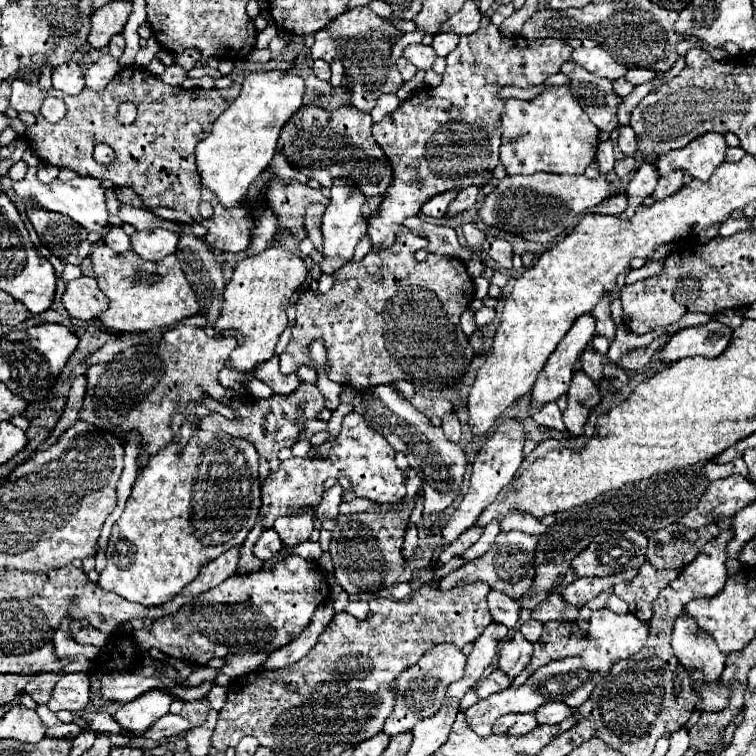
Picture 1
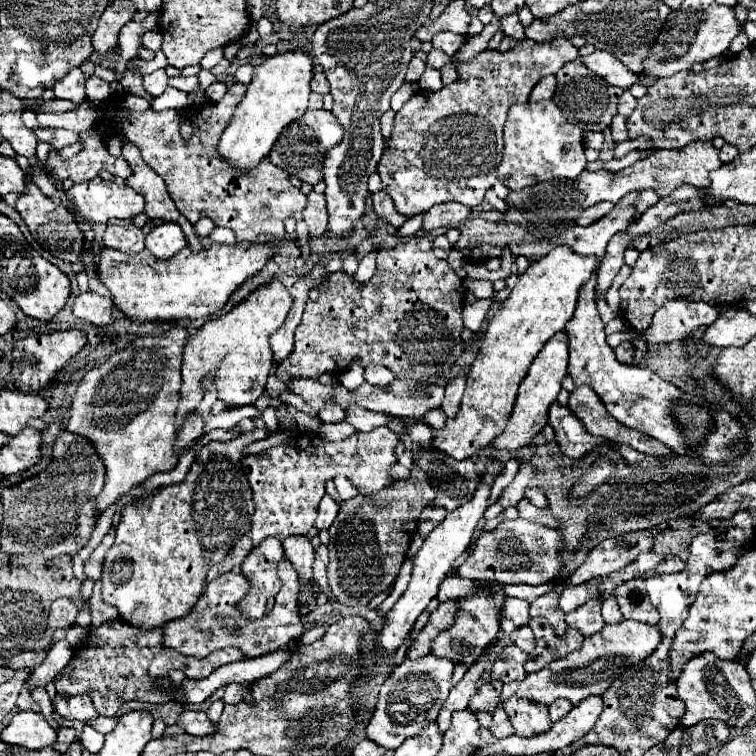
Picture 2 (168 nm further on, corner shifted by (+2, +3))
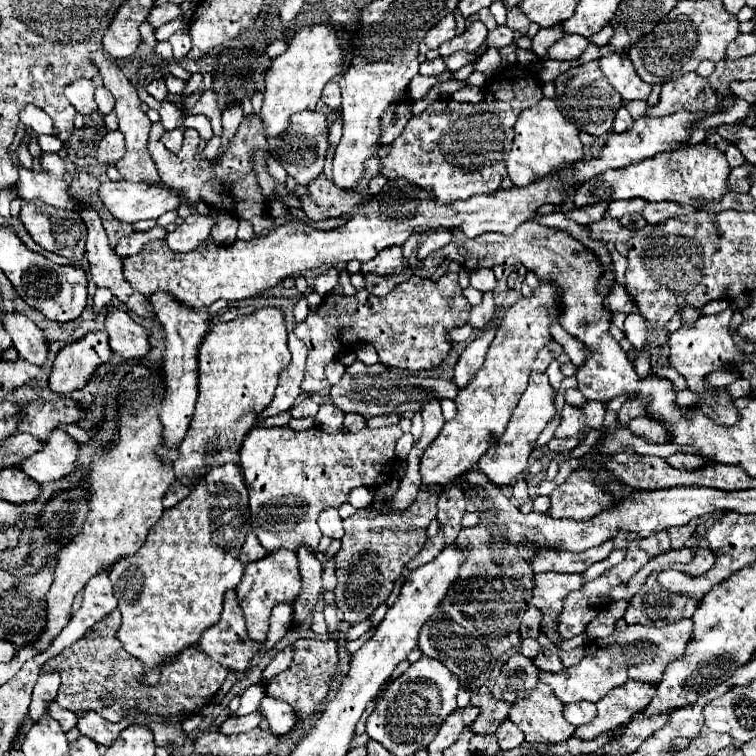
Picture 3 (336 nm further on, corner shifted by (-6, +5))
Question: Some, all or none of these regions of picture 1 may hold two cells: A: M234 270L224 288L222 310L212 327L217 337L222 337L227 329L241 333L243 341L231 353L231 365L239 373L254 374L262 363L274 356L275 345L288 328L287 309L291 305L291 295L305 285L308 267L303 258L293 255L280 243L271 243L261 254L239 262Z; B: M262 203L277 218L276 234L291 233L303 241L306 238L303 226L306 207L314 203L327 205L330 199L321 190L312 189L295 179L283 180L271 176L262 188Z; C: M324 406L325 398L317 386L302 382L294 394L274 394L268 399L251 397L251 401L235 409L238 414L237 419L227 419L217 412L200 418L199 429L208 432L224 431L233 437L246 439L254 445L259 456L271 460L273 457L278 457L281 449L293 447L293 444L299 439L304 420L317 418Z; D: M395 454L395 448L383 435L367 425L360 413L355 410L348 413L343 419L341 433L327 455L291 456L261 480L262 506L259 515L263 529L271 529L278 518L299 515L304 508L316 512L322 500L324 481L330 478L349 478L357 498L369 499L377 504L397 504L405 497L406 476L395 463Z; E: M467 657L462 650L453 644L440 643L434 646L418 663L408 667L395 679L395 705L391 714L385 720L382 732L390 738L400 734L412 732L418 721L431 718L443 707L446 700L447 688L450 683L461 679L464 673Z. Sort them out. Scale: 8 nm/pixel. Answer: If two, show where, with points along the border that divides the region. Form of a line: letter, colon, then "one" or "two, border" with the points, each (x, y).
A: one
B: one
C: one
D: one
E: one

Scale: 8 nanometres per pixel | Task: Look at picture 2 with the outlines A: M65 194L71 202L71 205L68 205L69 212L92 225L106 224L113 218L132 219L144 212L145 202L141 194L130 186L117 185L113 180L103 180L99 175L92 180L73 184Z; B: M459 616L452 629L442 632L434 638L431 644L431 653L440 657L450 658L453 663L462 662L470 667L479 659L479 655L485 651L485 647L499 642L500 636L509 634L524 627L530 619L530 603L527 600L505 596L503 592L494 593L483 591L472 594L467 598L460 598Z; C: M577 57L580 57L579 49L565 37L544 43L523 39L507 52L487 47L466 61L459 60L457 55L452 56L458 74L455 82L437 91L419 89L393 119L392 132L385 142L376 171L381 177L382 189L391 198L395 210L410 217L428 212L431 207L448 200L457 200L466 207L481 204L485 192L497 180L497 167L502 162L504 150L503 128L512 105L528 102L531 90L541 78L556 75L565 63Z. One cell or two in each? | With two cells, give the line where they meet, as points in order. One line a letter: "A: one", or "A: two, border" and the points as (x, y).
A: one
B: two, border (504, 595), (498, 609), (499, 636)
C: one

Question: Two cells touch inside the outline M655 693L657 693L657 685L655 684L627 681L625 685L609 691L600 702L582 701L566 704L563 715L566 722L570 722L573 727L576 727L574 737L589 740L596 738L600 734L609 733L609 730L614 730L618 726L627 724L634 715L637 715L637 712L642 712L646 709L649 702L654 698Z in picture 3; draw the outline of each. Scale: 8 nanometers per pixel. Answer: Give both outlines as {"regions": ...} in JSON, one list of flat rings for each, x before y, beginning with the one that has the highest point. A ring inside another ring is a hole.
{"regions":[[[627,681,625,685,609,691,596,703,597,717,587,725,576,727,574,737,589,740,627,724,637,712,646,709,655,693,657,693,655,684]],[[582,701,572,704,566,704,563,715,566,722,570,722,573,727,583,726,591,723,597,717,596,703]]]}

